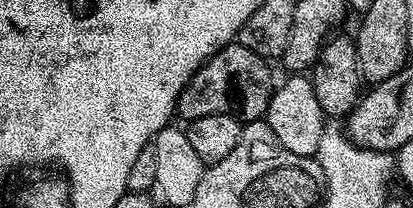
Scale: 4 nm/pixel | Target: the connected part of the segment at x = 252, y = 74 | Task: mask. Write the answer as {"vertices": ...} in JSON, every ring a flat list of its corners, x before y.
{"vertices":[[233,41,225,45,221,51,214,53,192,75,188,86,182,89,182,93,176,102,175,114,191,121,198,117,204,117,210,113,222,113,234,115,241,121,260,121,268,114,268,103,272,99,274,82,272,83,272,71,267,67,265,56,246,49,239,41]]}

